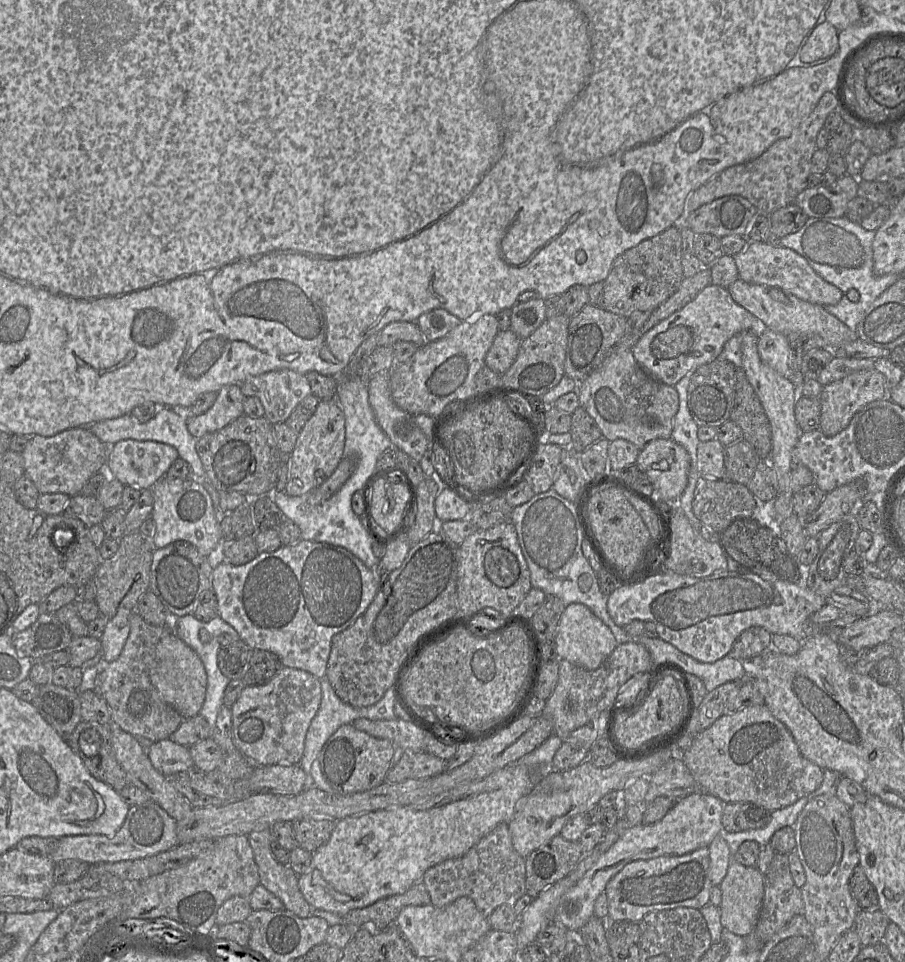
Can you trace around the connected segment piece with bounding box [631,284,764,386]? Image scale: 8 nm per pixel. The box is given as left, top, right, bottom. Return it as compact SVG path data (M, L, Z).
M709 285L682 309L665 318L631 348L638 364L658 381L670 386L678 383L689 370L718 359L724 345L744 331L760 332L762 323L737 304L727 287Z

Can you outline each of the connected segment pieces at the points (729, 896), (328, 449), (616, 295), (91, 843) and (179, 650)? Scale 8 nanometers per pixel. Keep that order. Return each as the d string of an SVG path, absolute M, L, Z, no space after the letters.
M733 856L731 857L726 876L719 885L722 893L719 906L720 919L725 929L745 937L753 933L762 908L765 881L764 873L760 872L758 868L745 866L733 860Z
M336 393L332 399L320 399L317 408L311 418L298 433L295 447L291 453L291 467L285 492L290 496L300 496L313 491L328 479L343 458L345 445L345 416L336 401Z
M679 224L625 251L615 259L604 280L601 308L626 318L634 311L655 310L676 292L685 278L682 267L683 253Z
M153 801L130 806L121 828L113 835L70 835L60 838L57 849L50 856L56 864L66 859L84 861L90 865L115 863L154 856L179 844L177 822Z
M169 632L159 641L149 678L161 699L183 719L199 715L207 689L206 671L199 655L175 633Z

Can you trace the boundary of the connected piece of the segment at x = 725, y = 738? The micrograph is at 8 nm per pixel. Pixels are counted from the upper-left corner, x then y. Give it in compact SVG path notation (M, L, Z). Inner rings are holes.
M753 705L724 714L710 727L693 737L680 758L694 777L701 792L716 796L725 803L750 802L770 812L785 808L816 791L824 771L800 752L787 727L765 705Z

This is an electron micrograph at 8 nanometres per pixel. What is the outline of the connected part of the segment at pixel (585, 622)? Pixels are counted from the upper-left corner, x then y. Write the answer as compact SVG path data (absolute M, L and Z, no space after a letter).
M586 605L566 606L556 628L554 642L559 659L564 659L585 670L594 670L610 656L618 643L611 629Z

